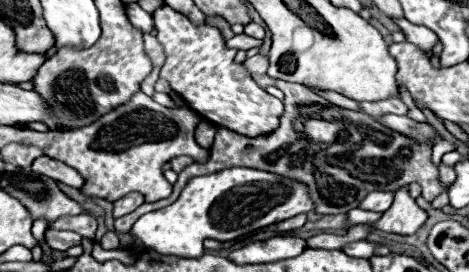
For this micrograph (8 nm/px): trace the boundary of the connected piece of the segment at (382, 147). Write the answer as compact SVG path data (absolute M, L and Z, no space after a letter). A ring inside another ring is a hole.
M260 53L247 58L243 65L261 88L278 86L286 94L280 126L274 132L256 138L248 138L228 128L217 127L210 148L210 160L206 164L186 166L178 174L174 192L168 198L158 202L146 202L144 206L138 206L134 212L140 212L142 216L150 212L150 208L164 208L178 198L178 194L182 192L182 188L188 184L190 178L234 166L266 170L306 184L310 190L310 198L314 202L314 212L318 214L350 212L360 204L360 200L364 200L368 192L372 190L396 192L396 188L408 186L410 182L418 182L422 186L422 196L428 202L432 202L444 190L444 186L440 186L440 180L436 180L436 168L432 166L430 160L432 144L416 144L414 140L408 140L406 136L400 136L398 132L384 128L380 122L364 114L362 110L354 112L340 106L332 106L330 102L310 92L302 84L288 84L282 80L272 79L267 74L268 57ZM316 116L334 116L334 120L322 120ZM358 144L360 144L360 160L356 156Z

